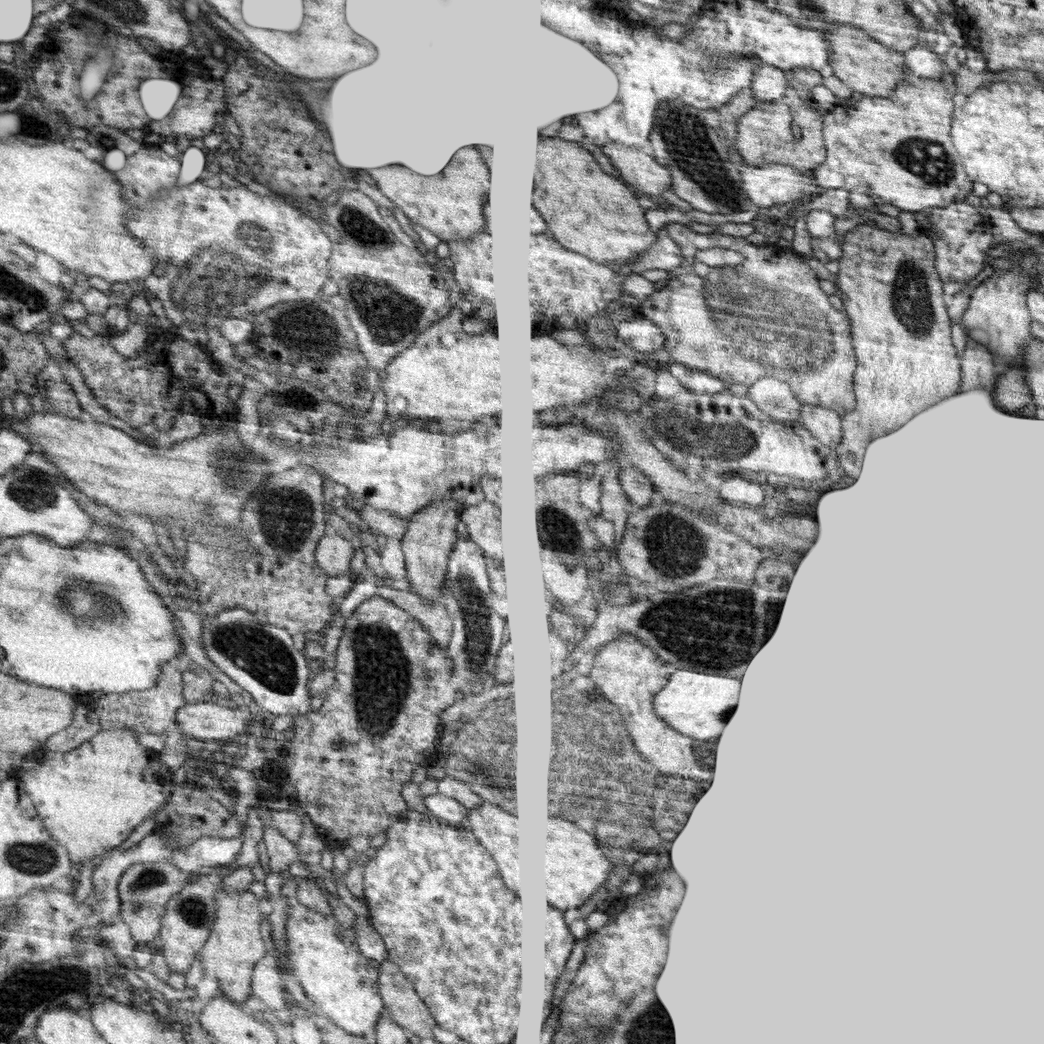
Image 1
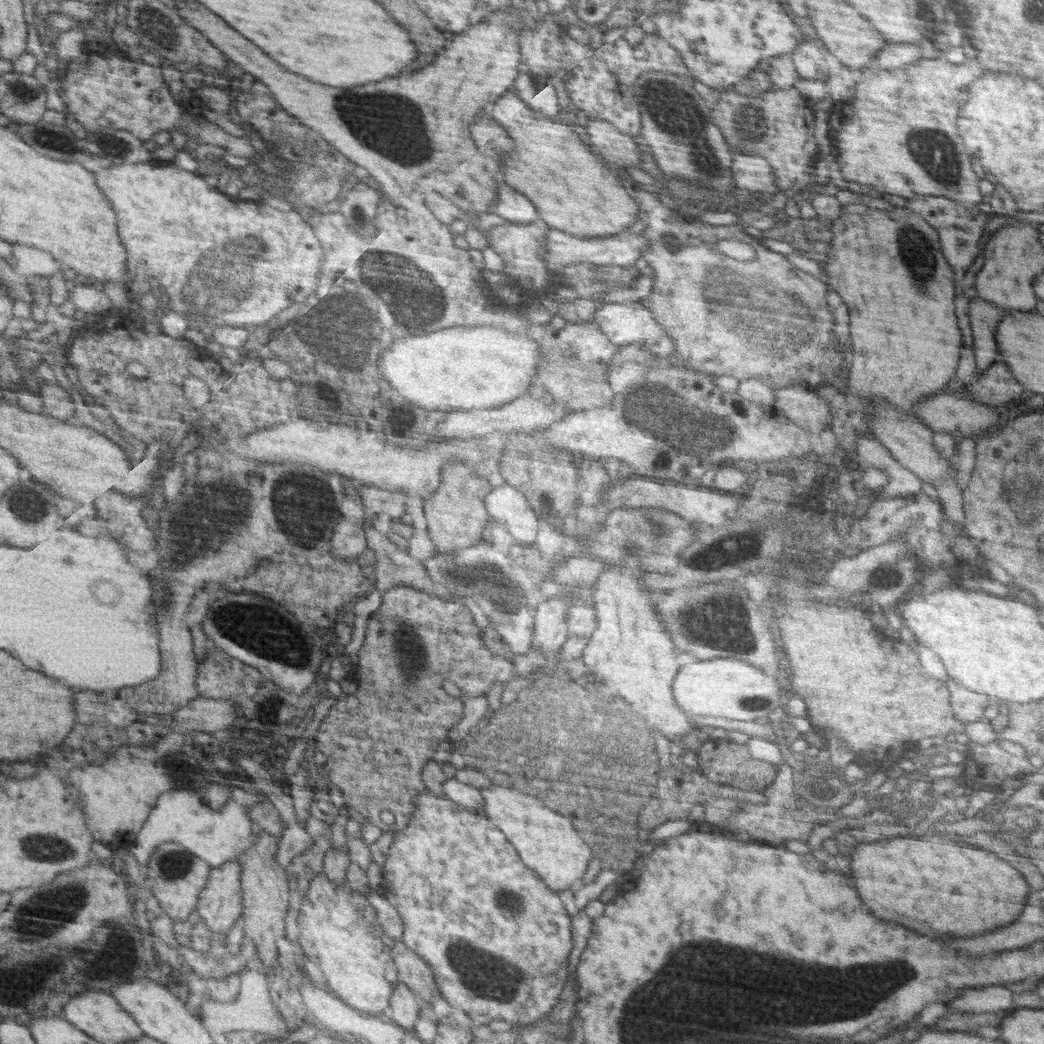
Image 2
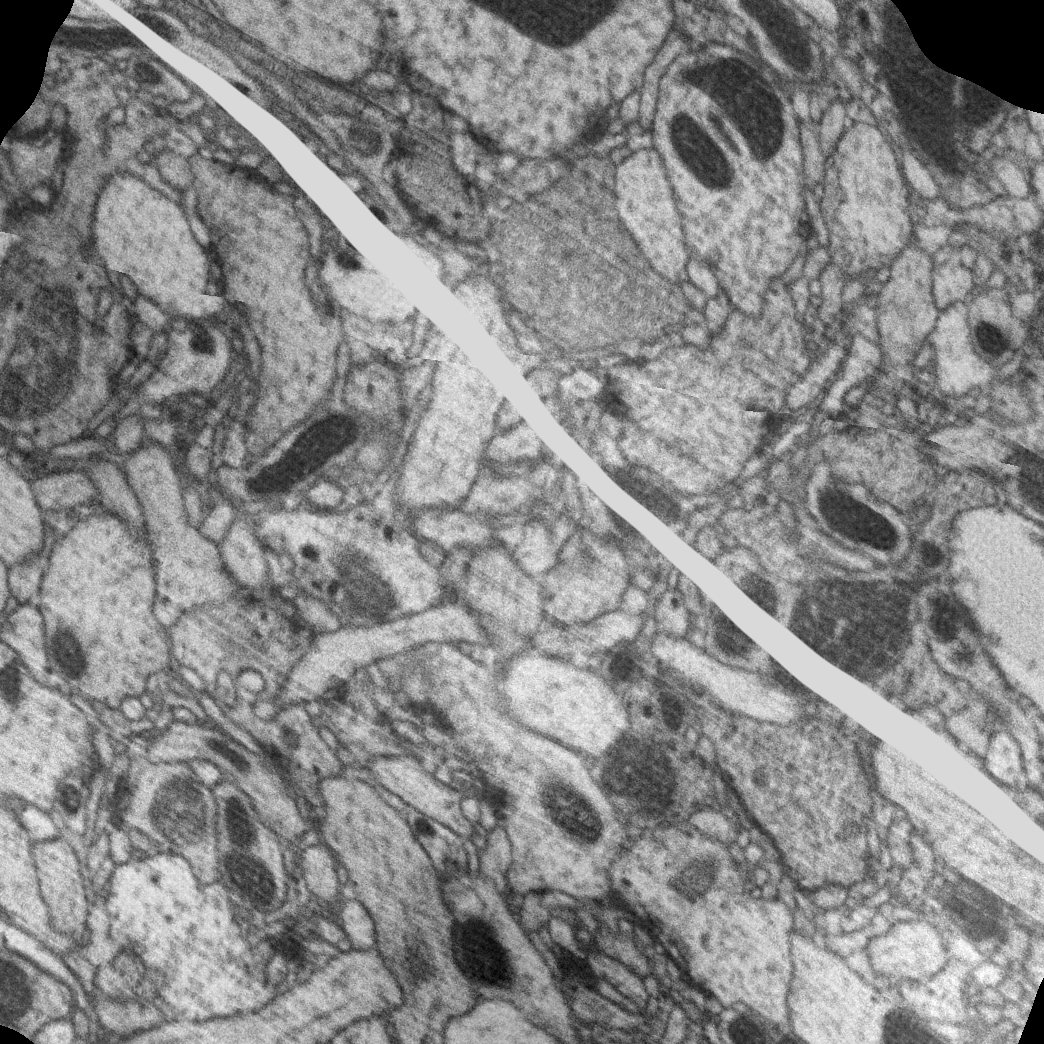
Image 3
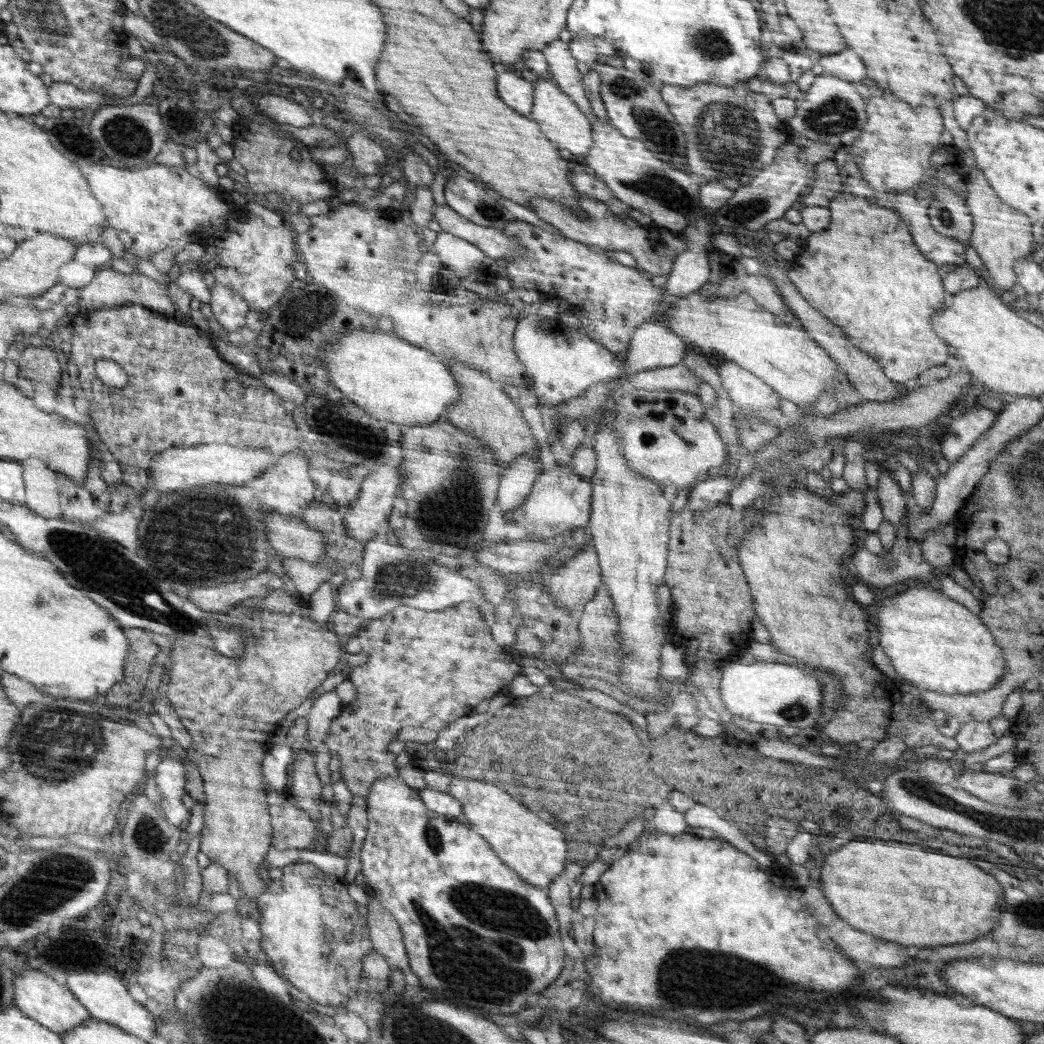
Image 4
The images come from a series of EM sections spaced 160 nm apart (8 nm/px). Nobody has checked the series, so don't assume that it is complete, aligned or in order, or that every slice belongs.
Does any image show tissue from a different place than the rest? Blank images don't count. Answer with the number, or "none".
none

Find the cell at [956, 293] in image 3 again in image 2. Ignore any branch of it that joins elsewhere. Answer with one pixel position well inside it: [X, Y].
[221, 905]

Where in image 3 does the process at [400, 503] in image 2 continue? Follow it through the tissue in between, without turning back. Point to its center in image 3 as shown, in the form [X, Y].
[672, 618]

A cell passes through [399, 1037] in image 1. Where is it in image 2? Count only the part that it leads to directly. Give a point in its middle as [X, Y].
[406, 1007]

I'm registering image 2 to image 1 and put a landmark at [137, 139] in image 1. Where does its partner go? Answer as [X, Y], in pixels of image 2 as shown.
[147, 149]

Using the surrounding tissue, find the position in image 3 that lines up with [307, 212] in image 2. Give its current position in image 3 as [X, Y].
[593, 901]

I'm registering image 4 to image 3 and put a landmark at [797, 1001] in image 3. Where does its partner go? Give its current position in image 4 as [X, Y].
[93, 187]

